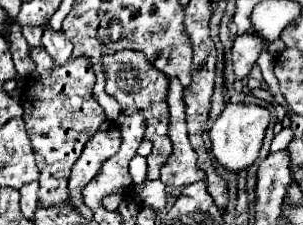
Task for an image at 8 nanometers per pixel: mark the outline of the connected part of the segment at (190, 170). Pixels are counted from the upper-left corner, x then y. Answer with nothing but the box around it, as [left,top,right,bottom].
[161,75,205,189]

